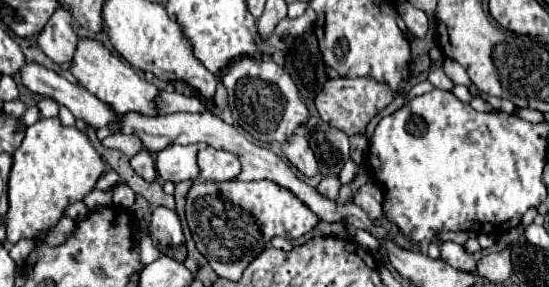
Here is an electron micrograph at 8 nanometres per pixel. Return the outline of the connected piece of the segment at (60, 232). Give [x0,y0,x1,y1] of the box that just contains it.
[44,216,76,246]

